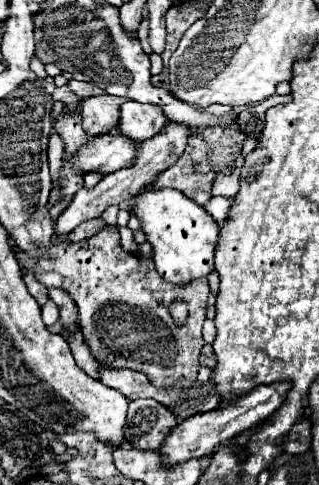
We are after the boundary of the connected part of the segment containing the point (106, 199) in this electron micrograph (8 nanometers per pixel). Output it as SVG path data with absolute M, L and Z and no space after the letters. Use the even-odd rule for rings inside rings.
M166 122L166 128L156 134L150 140L144 140L138 144L138 158L134 162L134 166L130 168L122 168L118 172L106 174L94 188L82 188L76 192L72 204L68 206L66 212L60 214L60 218L56 220L56 234L70 234L78 224L92 220L92 218L100 218L102 212L110 206L110 204L122 204L122 202L130 202L142 188L146 188L148 184L152 184L152 180L156 180L156 176L160 176L162 170L168 170L184 152L186 144L188 144L188 136L190 136L190 128L178 122Z

